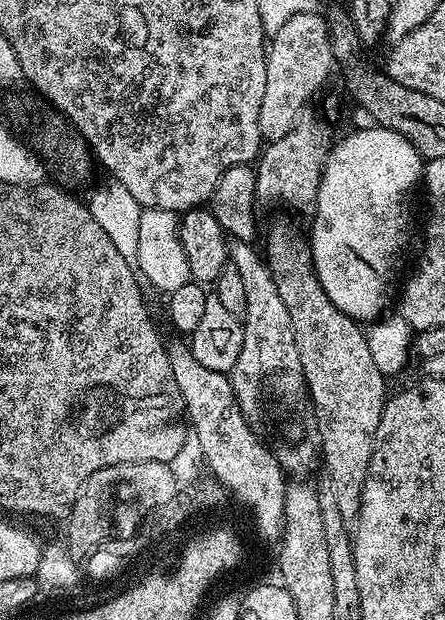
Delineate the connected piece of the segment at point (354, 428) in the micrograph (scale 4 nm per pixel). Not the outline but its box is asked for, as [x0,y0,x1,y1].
[264,222,387,524]

